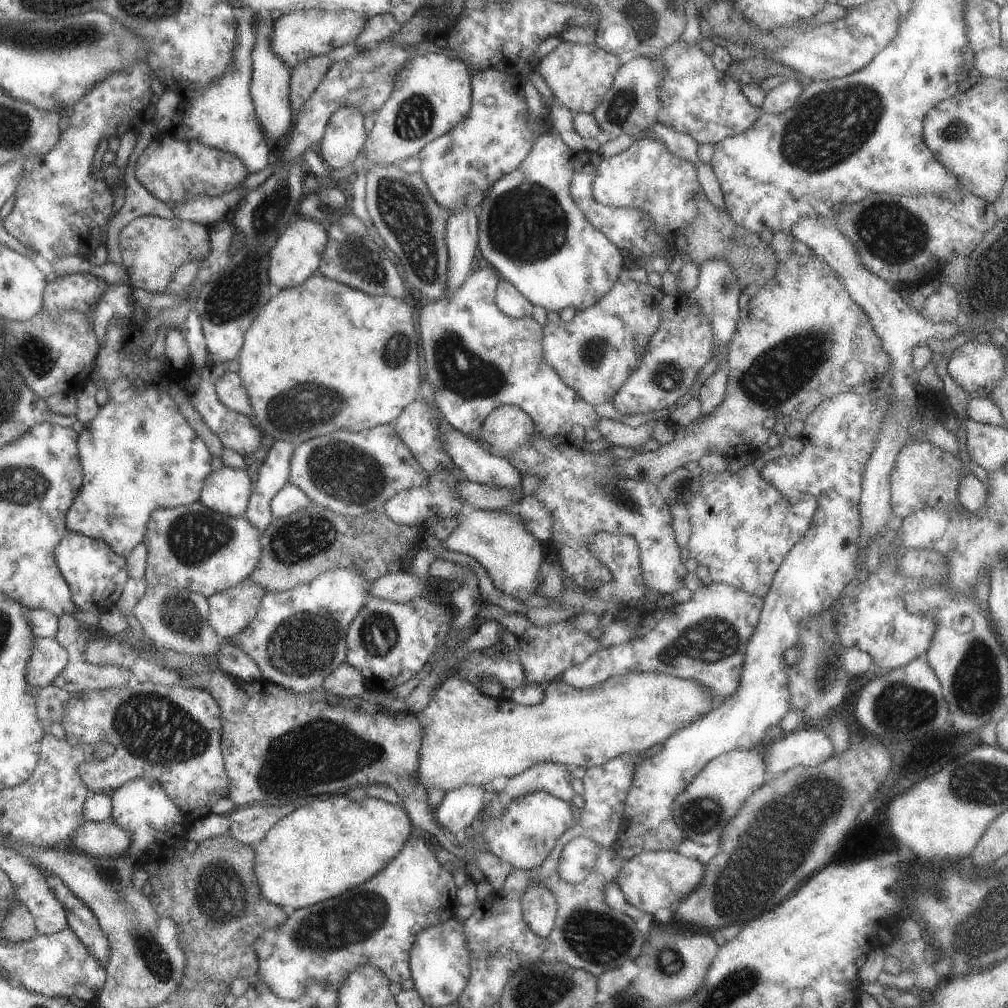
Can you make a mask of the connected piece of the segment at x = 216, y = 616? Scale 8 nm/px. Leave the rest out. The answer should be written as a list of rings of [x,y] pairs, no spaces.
[[[249,577],[221,592],[215,592],[206,598],[209,628],[221,640],[235,636],[253,620],[265,593],[265,590],[259,584],[251,582]]]

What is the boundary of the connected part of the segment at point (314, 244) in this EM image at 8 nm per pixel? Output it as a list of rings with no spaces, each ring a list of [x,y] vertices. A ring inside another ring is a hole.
[[[297,218],[290,222],[283,232],[280,232],[270,248],[267,263],[269,284],[275,285],[279,289],[291,288],[311,276],[319,266],[326,240],[325,226],[320,222],[305,220],[305,218]]]

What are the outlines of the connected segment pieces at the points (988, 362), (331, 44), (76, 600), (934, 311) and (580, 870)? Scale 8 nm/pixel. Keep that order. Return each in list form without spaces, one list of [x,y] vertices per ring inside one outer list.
[[[969,340],[957,346],[946,364],[947,374],[953,382],[961,388],[968,396],[985,397],[990,390],[997,384],[999,376],[1003,374],[1005,368],[1004,349],[993,343],[980,343],[976,340]]]
[[[307,9],[283,13],[272,21],[269,46],[271,46],[271,52],[279,56],[291,69],[301,60],[311,56],[327,55],[337,46],[352,43],[359,36],[359,32],[363,32],[367,19],[363,12],[355,12],[355,10],[335,12]]]
[[[66,530],[63,538],[55,545],[53,556],[55,566],[71,594],[71,602],[79,611],[103,602],[115,592],[121,592],[127,580],[124,557],[111,552],[111,548],[101,540],[93,540],[78,532]]]
[[[942,283],[925,299],[919,314],[932,323],[947,323],[958,319],[960,310],[953,285]]]
[[[583,837],[572,838],[563,846],[558,858],[559,878],[569,884],[577,884],[587,878],[587,874],[595,866],[597,852],[599,848],[593,840]]]

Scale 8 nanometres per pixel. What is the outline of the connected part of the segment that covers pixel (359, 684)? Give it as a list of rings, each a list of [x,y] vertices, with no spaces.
[[[344,662],[323,679],[321,688],[332,696],[345,699],[357,697],[368,689],[361,673]]]

